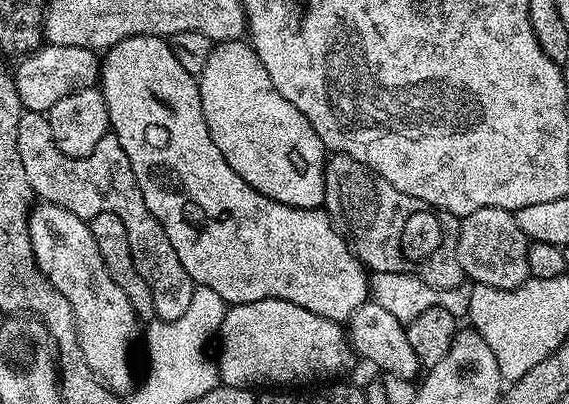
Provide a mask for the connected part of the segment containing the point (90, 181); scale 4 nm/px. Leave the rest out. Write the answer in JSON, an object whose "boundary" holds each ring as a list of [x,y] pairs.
{"boundary":[[[24,110],[17,124],[17,152],[21,152],[21,165],[25,168],[25,176],[29,176],[32,191],[38,197],[40,194],[43,202],[52,202],[84,220],[101,212],[113,212],[113,216],[121,216],[121,224],[125,224],[125,232],[129,232],[133,264],[137,264],[137,272],[141,272],[145,284],[149,284],[149,292],[153,292],[153,308],[158,321],[177,320],[177,316],[189,308],[189,300],[193,300],[196,288],[195,282],[189,272],[185,272],[181,260],[177,260],[177,252],[173,252],[169,236],[165,236],[165,232],[159,228],[159,221],[153,212],[149,212],[141,196],[141,188],[133,176],[129,156],[125,156],[125,148],[121,148],[114,134],[109,132],[105,135],[97,143],[97,148],[89,152],[89,156],[61,160],[51,125],[47,123],[47,114]]]}

